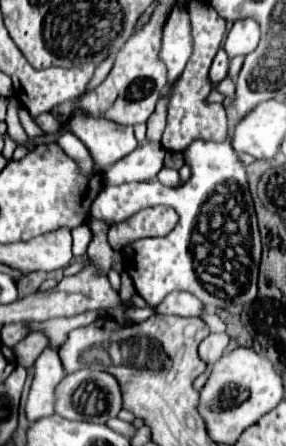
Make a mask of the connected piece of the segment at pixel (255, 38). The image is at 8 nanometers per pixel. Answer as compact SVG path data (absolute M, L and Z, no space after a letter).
M247 19L247 21L233 23L223 47L229 55L229 59L233 59L237 55L245 57L251 51L255 51L257 43L259 43L259 25L255 25L255 21L251 21L251 19Z

